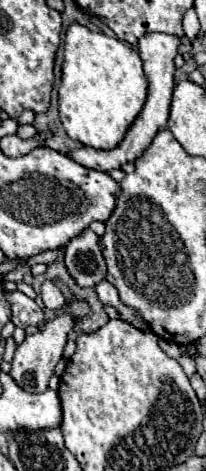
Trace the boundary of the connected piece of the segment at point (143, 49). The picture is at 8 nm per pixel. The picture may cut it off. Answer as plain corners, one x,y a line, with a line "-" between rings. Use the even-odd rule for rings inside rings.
148,33
140,39
138,53
144,61
144,73
146,73
148,83
150,83
148,99
146,99
146,105
144,105
142,113
136,117
136,121
132,123
132,127
126,133
124,141
116,149
102,151
102,149
92,149
92,147
78,147
78,149
70,151
68,157
72,157
76,163
80,163
88,169
112,171
112,169
120,169
126,163
136,161
144,153
144,149
152,143
154,135
160,129
164,129
166,123
168,123
170,99
172,99
172,89
174,89
174,57
178,55
178,45
180,45
180,39
176,35
168,35
168,33

